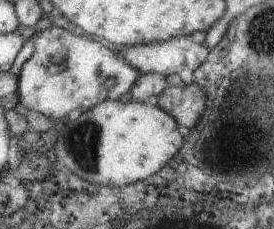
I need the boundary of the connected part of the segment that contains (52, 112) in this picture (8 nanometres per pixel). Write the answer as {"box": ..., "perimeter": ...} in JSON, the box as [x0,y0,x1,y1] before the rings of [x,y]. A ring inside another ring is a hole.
{"box":[17,26,142,120],"perimeter":[[[53,26],[38,30],[34,33],[32,40],[35,50],[31,58],[23,64],[20,75],[17,76],[18,100],[24,108],[36,110],[36,112],[53,120],[67,117],[72,110],[81,110],[82,112],[90,110],[95,104],[108,99],[118,101],[120,96],[129,92],[134,81],[142,75],[138,68],[124,62],[118,56],[118,50],[112,50],[112,46],[108,48],[100,42],[91,40],[84,35],[77,35],[61,27]],[[108,78],[114,78],[114,85],[110,88],[106,86]]]}

